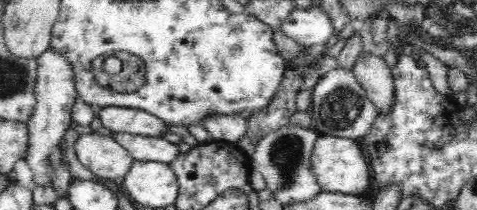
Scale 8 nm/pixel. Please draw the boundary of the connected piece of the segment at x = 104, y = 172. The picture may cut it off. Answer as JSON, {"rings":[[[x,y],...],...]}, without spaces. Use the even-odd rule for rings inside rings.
{"rings":[[[99,132],[80,135],[74,150],[84,167],[110,185],[122,183],[135,162],[121,144]]]}

